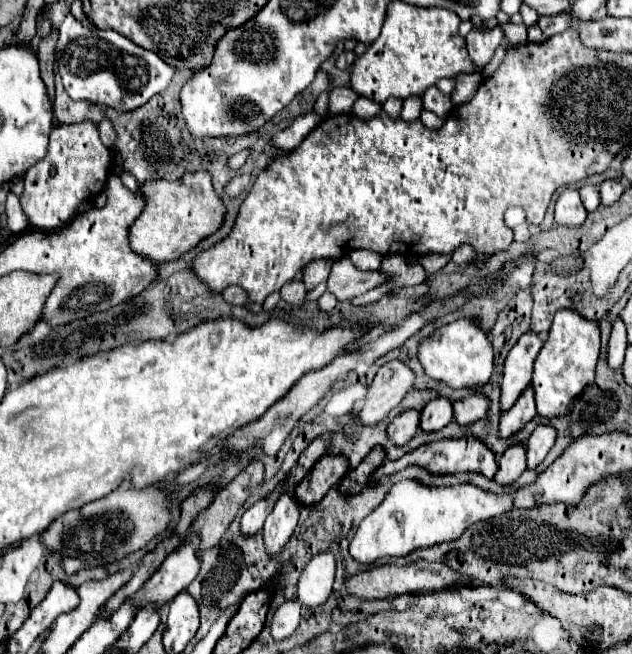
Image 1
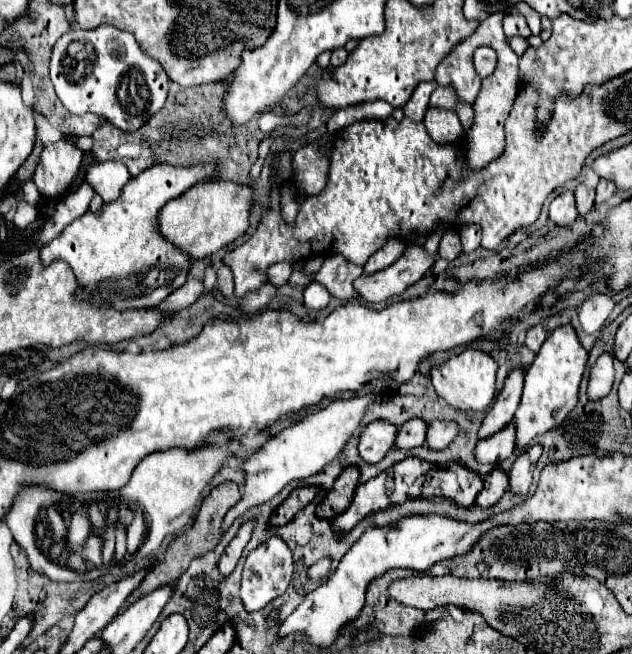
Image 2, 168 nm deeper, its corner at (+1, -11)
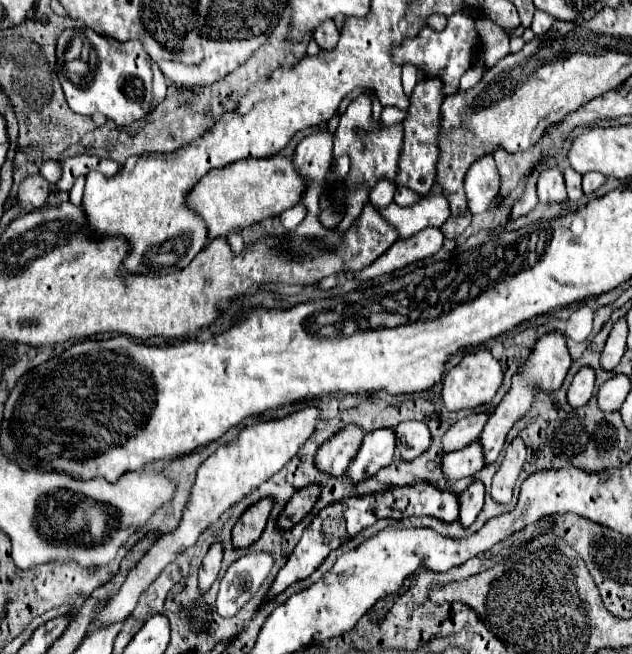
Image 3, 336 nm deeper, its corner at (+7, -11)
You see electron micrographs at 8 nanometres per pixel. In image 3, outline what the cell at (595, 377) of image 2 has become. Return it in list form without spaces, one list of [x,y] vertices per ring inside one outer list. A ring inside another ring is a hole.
[[[581,367],[573,377],[573,383],[567,393],[567,401],[571,407],[579,409],[589,403],[595,391],[595,371],[591,367]]]

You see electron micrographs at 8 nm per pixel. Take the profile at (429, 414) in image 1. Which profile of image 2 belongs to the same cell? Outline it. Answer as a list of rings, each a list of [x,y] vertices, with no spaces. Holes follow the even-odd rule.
[[[411,419],[401,429],[397,429],[397,439],[393,443],[393,449],[413,449],[421,447],[425,441],[427,433],[427,423],[421,419]]]

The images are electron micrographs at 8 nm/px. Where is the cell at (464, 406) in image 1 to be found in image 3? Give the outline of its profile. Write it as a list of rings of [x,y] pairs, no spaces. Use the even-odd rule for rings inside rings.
[[[405,421],[395,427],[397,451],[401,459],[415,459],[431,445],[429,427],[423,421]]]

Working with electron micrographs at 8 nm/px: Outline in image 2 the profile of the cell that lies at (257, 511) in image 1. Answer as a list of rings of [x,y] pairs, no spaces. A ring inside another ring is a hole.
[[[241,525],[241,529],[237,531],[237,535],[233,537],[233,541],[227,545],[225,553],[221,555],[221,561],[217,561],[219,569],[223,571],[223,575],[229,575],[229,573],[235,569],[235,565],[237,565],[241,553],[243,553],[245,545],[249,543],[249,539],[251,539],[251,529],[245,529],[245,527]]]

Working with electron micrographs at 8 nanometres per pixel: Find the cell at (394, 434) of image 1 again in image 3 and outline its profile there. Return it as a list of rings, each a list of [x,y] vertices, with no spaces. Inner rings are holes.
[[[347,425],[339,433],[335,433],[323,447],[317,451],[315,463],[321,471],[331,473],[333,477],[343,477],[349,465],[355,461],[363,437],[367,431],[357,425]]]

